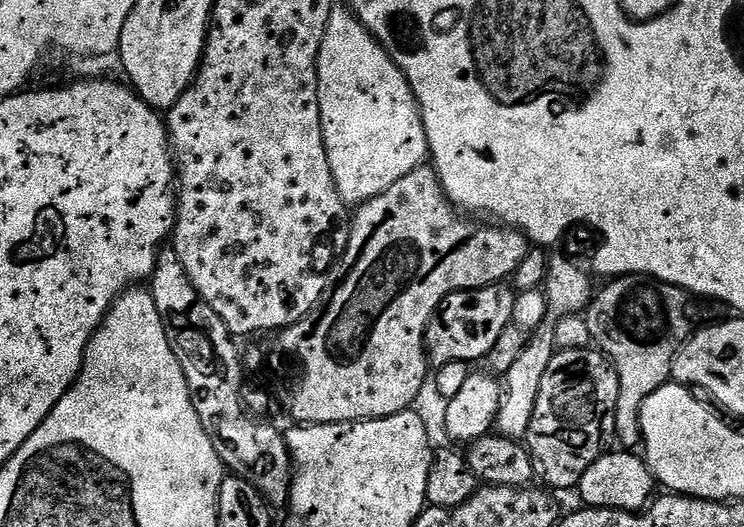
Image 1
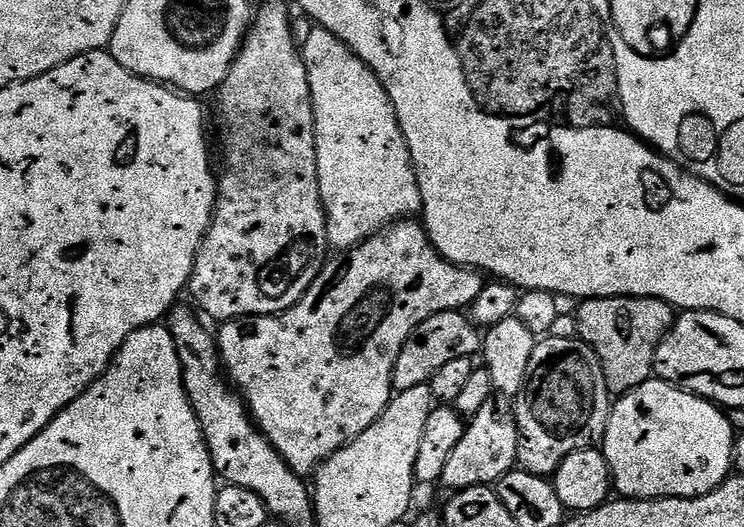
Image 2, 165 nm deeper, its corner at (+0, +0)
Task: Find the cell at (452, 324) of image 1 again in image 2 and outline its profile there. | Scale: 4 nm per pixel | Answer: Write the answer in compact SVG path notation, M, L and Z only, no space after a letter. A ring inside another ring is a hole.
M463 311L434 314L426 318L426 322L422 322L422 326L418 326L414 334L410 334L410 338L406 338L402 354L398 354L398 362L394 362L393 389L396 392L405 392L414 390L414 386L428 384L434 374L442 370L442 366L446 366L446 362L454 362L454 358L475 357L481 348L481 329L477 328Z

